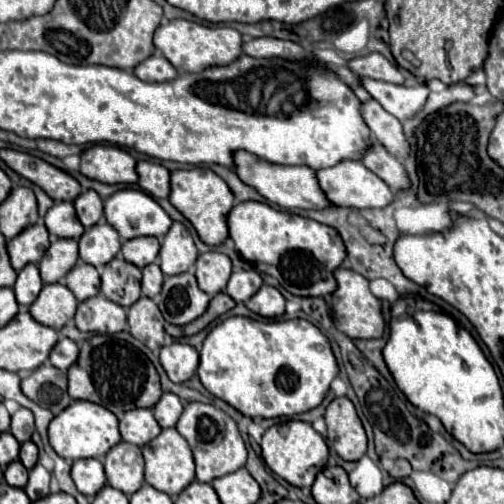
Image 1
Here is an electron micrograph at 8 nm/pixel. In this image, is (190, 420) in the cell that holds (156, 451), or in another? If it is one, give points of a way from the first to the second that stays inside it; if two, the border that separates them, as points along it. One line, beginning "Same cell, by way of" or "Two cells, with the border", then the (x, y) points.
Two cells, with the border (175, 427), (191, 447), (196, 466), (196, 479)

